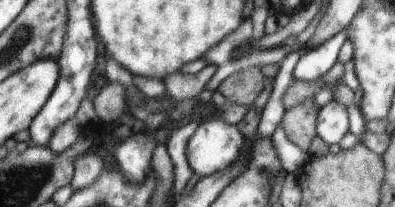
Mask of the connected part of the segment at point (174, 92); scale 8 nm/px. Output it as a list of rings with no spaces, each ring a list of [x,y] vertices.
[[[207,64],[196,74],[183,75],[183,73],[173,73],[173,75],[165,75],[163,77],[165,91],[169,93],[169,97],[174,102],[197,97],[203,91],[203,85],[215,73],[216,67]]]

